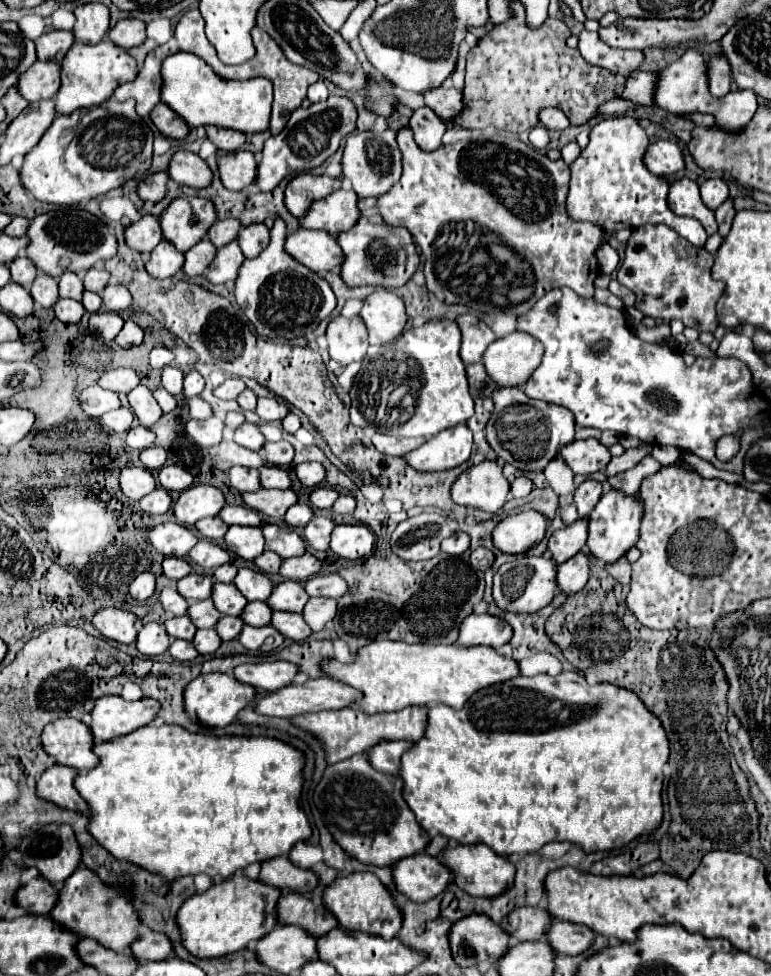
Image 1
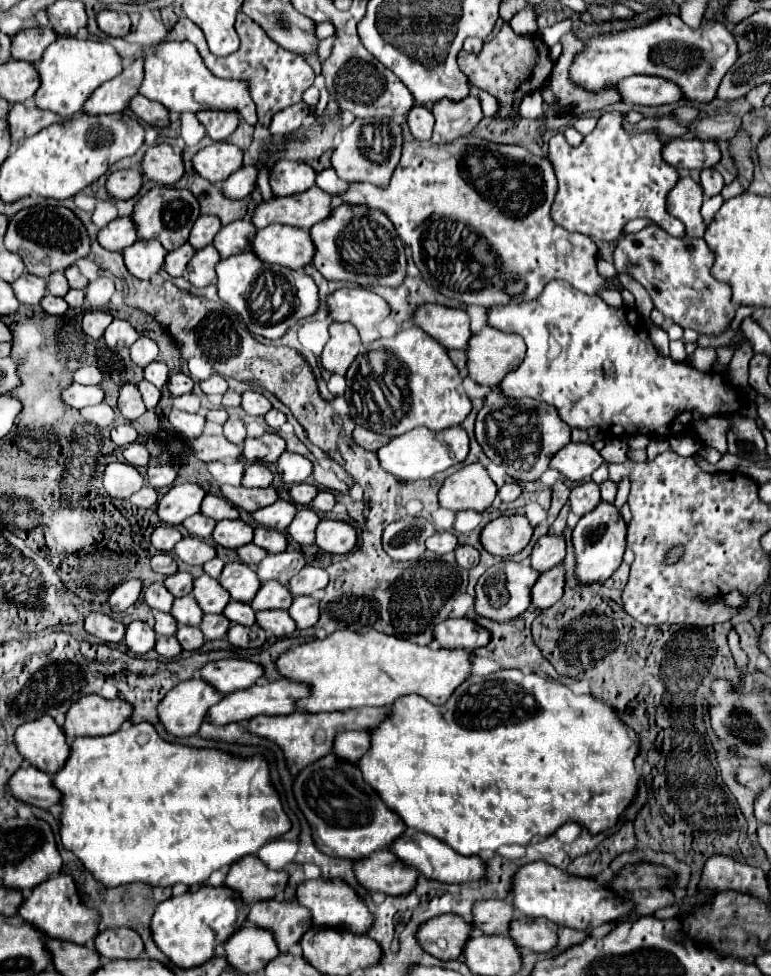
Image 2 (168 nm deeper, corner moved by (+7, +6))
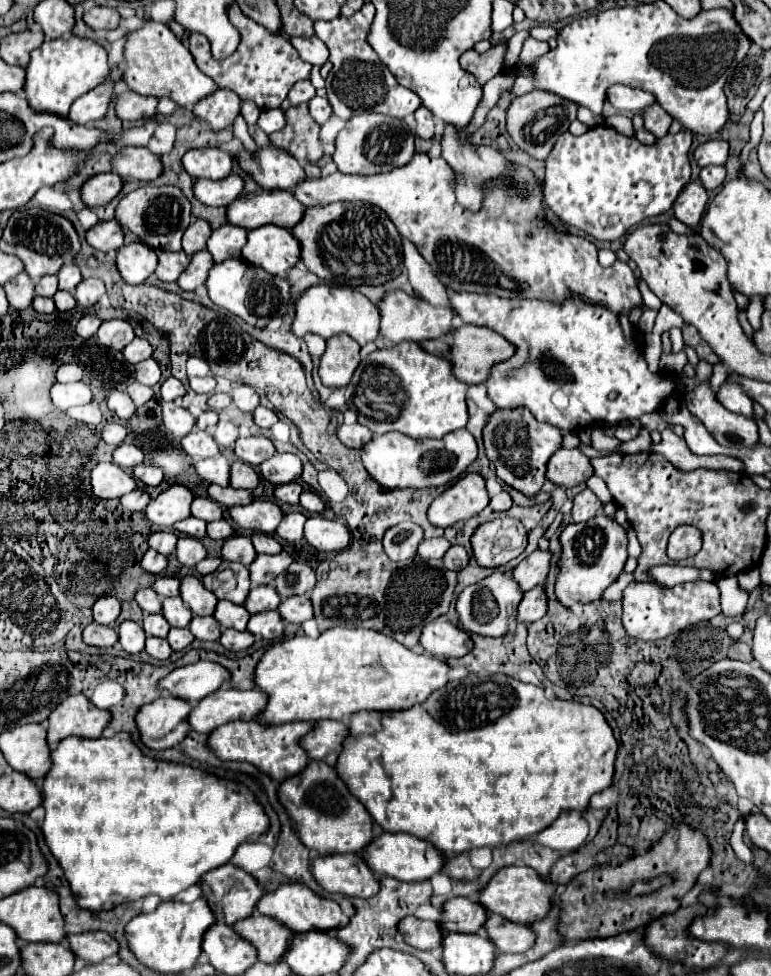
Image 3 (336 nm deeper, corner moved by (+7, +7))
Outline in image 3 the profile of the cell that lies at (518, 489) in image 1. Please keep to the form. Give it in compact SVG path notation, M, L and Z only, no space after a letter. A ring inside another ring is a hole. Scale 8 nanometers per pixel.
M500 491L498 495L494 495L494 497L490 499L490 507L492 507L494 511L498 511L498 513L504 513L504 511L508 511L508 509L512 507L512 497L510 497L506 491Z

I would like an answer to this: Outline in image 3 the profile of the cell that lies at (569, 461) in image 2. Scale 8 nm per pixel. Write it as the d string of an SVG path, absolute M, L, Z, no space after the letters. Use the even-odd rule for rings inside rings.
M558 449L548 461L546 477L562 487L572 487L588 481L594 471L590 459L580 449Z

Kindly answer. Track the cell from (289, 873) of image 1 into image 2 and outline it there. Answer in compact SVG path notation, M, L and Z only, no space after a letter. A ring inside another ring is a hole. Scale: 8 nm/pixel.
M244 856L230 866L224 886L236 892L244 904L250 904L258 900L270 900L276 894L282 894L286 882L288 874L284 870L262 868L262 864L254 860L254 856Z

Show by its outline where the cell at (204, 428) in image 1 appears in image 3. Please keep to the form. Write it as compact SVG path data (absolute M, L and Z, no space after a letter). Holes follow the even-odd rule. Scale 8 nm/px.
M162 403L162 417L166 429L176 437L188 435L196 425L196 417L188 409L178 407L174 403Z

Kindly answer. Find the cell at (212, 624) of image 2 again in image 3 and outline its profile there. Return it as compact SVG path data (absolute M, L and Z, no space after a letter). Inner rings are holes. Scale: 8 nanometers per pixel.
M194 617L190 623L190 631L200 641L218 641L222 627L214 617Z

